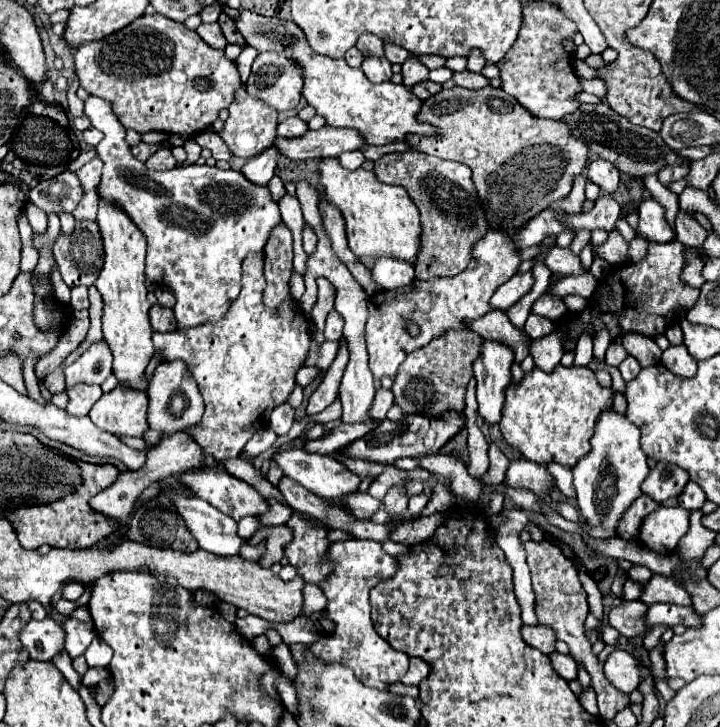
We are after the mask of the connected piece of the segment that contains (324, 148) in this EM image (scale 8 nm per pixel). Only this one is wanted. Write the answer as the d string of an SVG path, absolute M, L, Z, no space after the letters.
M324 125L318 131L308 131L308 135L296 139L278 137L274 145L290 159L304 161L304 159L324 159L324 157L338 157L346 151L360 151L368 143L356 135L356 131L346 127L330 127Z

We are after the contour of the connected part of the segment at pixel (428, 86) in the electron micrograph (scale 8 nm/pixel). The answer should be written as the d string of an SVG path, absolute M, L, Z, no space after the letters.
M420 81L412 87L412 93L418 97L418 99L428 99L428 95L434 95L436 91L440 91L442 85L440 83L434 83L434 81Z

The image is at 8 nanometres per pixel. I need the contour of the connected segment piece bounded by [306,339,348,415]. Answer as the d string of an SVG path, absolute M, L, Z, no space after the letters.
M340 339L340 349L338 349L338 355L336 355L334 363L326 369L322 383L318 385L318 389L308 399L308 407L306 407L308 415L320 413L334 399L338 399L338 385L340 385L340 379L344 375L342 371L344 371L346 365L348 365L348 345L344 343L344 339Z

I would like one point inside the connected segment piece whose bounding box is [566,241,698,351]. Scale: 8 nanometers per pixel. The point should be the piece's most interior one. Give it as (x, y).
(647, 294)

